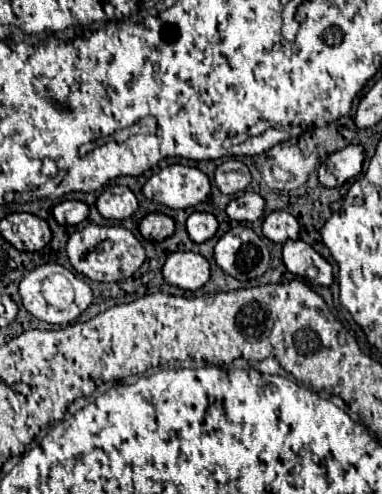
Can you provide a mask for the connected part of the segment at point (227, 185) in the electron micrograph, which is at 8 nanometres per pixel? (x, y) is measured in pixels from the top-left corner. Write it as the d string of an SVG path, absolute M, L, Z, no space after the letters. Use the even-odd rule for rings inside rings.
M238 160L222 162L214 172L214 182L216 182L218 190L228 196L242 194L246 190L246 186L250 184L250 180L252 180L250 170L246 168L244 162L238 162Z

